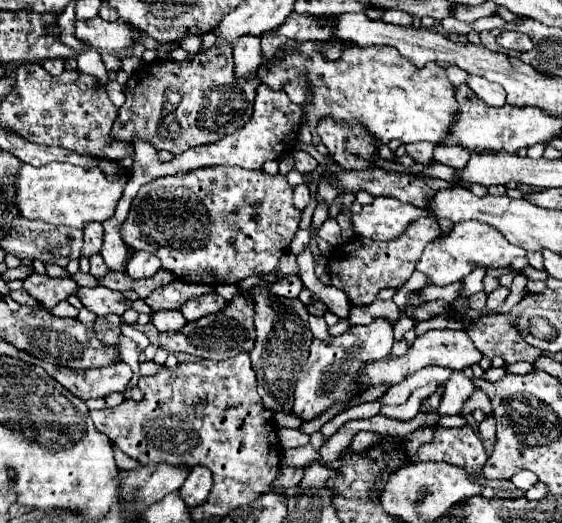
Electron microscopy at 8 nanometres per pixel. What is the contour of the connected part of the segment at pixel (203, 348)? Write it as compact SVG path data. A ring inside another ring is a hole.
M237 293L227 311L191 321L183 329L173 331L173 333L161 333L159 341L163 343L163 349L171 353L179 351L179 353L187 353L187 355L195 355L199 359L211 359L211 361L225 361L243 351L249 353L249 349L253 349L253 343L255 343L253 303L247 301L243 293Z

